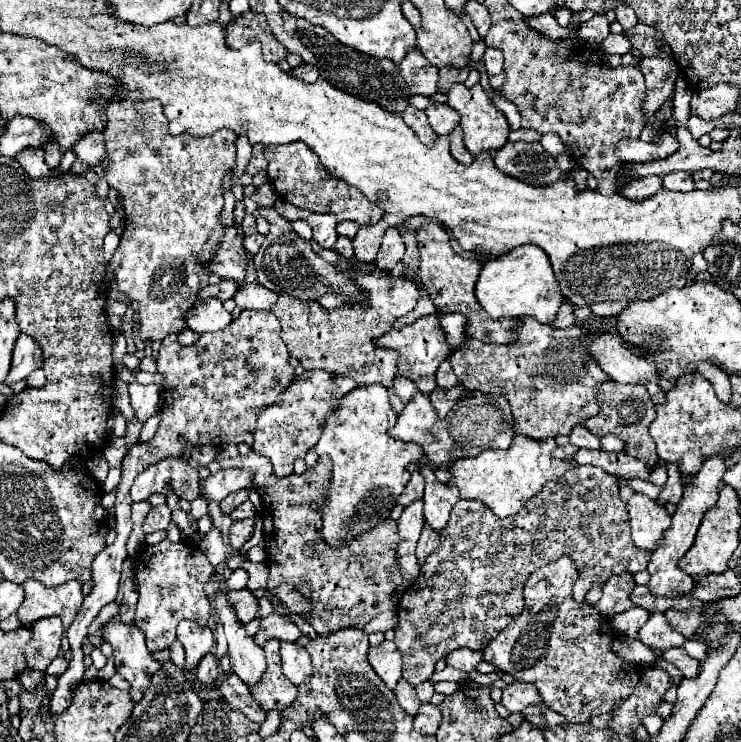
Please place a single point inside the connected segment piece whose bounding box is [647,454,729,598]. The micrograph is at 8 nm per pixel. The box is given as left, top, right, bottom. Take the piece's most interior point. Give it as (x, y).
(667, 579)

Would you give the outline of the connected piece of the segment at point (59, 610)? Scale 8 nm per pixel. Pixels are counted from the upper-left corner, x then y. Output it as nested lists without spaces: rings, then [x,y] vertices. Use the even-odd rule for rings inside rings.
[[[25,582],[25,600],[17,610],[17,616],[23,624],[33,624],[39,618],[59,616],[63,626],[71,626],[79,606],[83,604],[83,594],[79,582],[67,582],[55,588],[43,586],[41,582]]]

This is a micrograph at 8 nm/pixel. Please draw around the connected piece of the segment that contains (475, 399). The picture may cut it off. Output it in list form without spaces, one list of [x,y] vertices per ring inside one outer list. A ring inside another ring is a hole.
[[[473,390],[473,392],[467,392],[463,398],[459,398],[451,414],[447,414],[447,418],[441,420],[429,402],[429,396],[415,392],[413,398],[403,408],[403,412],[397,416],[397,424],[389,430],[389,434],[393,438],[419,444],[429,462],[433,462],[437,468],[449,470],[451,464],[447,462],[447,456],[457,448],[461,448],[465,456],[473,456],[475,450],[507,448],[511,444],[515,432],[513,432],[511,416],[507,408],[509,406],[505,398],[499,398],[495,402],[493,396],[483,396],[479,390]]]

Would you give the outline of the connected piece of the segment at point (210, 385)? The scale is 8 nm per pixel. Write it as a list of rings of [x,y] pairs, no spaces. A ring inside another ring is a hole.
[[[247,310],[247,314],[243,312],[241,320],[227,326],[227,330],[201,334],[195,346],[181,346],[177,334],[169,334],[157,356],[157,372],[165,378],[161,424],[153,440],[135,444],[123,460],[115,502],[115,514],[119,514],[119,518],[127,518],[127,498],[131,498],[129,488],[135,476],[163,458],[181,456],[185,440],[191,446],[241,442],[251,446],[257,416],[271,406],[295,378],[289,352],[279,336],[279,322],[271,312],[259,312],[257,324],[257,314],[253,310]]]

